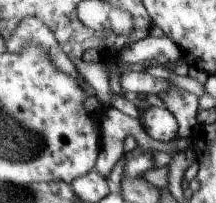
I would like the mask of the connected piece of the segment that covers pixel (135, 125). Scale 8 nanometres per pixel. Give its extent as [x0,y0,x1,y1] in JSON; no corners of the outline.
[95,107,192,177]

